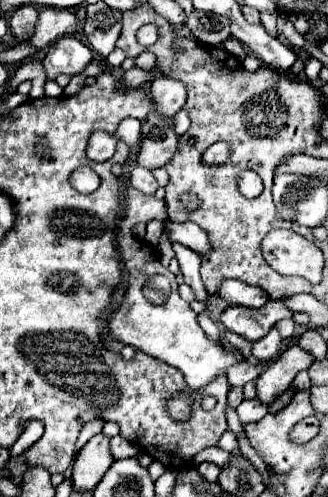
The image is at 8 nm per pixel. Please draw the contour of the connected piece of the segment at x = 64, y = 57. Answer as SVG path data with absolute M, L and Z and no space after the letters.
M63 36L49 46L47 56L43 58L43 68L49 80L55 80L59 74L75 76L87 68L93 60L93 52L73 36Z

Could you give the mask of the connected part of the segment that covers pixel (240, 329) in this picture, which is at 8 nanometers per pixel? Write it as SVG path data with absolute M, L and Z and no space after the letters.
M271 300L269 304L265 304L259 310L239 306L239 304L229 306L221 314L219 320L225 324L227 330L233 330L233 332L241 334L243 338L247 338L249 342L255 342L255 340L263 338L277 320L291 318L291 316L293 316L293 312L281 300Z

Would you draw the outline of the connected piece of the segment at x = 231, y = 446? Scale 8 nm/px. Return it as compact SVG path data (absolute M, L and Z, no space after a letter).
M227 430L227 432L221 436L221 440L219 440L217 448L221 448L221 450L227 450L227 452L235 452L235 450L239 450L237 436L235 436L231 430Z

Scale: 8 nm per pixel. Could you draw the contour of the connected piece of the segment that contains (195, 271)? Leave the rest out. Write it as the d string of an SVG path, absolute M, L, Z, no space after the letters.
M173 244L173 252L175 252L175 258L179 260L181 272L185 276L185 284L191 286L197 300L207 302L209 294L207 294L207 290L205 290L205 286L201 282L201 276L199 276L199 266L201 266L199 254L191 252L187 246L181 246L181 244Z

